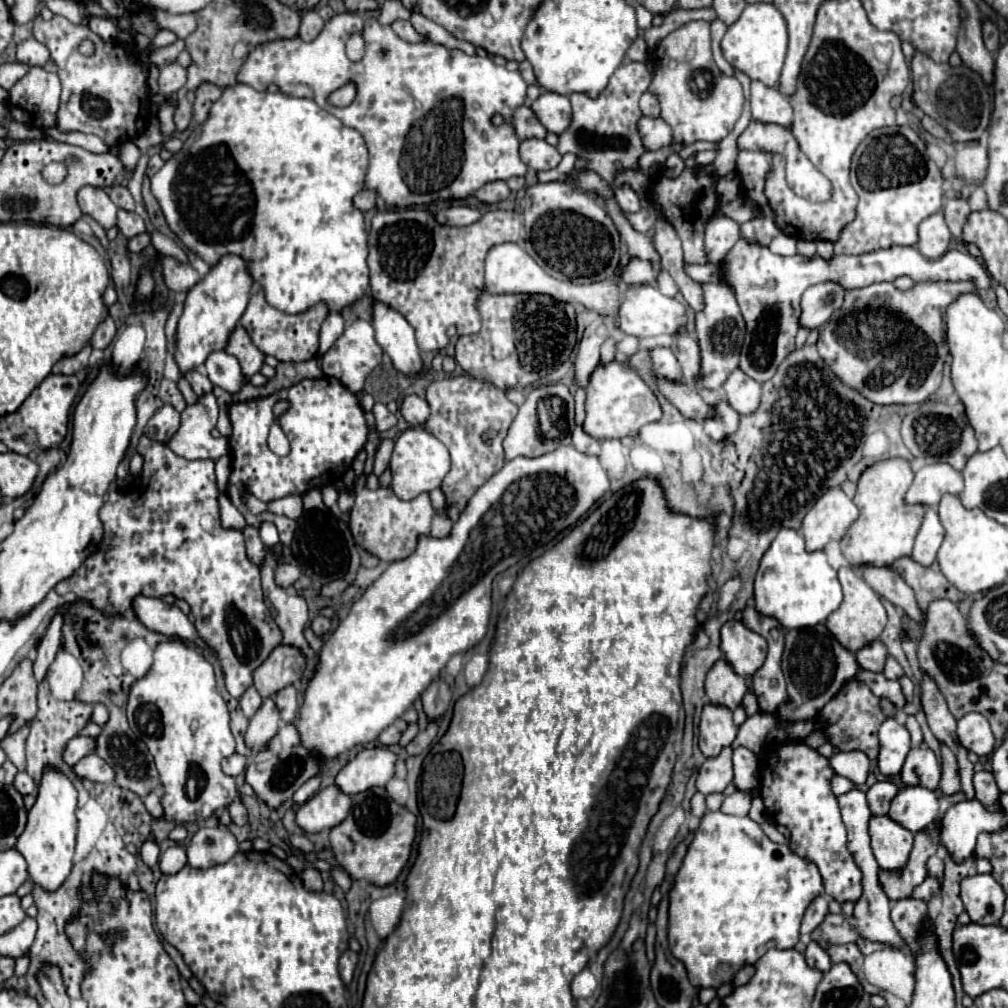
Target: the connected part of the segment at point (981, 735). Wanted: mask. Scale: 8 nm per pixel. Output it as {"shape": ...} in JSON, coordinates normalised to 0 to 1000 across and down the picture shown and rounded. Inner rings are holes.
{"shape":[[[959,707],[951,713],[949,731],[959,745],[973,749],[981,749],[987,743],[987,731],[983,727],[981,715],[973,707]]]}

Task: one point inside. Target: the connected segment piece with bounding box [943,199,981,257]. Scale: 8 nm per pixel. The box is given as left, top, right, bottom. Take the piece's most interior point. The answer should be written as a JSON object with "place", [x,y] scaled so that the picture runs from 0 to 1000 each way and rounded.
{"place":[948,209]}

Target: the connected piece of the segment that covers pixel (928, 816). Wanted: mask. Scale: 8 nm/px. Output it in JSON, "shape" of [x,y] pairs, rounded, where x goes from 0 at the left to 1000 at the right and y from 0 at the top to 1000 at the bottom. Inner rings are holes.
{"shape":[[[894,781],[880,807],[894,820],[910,826],[932,811],[932,791],[918,781]]]}

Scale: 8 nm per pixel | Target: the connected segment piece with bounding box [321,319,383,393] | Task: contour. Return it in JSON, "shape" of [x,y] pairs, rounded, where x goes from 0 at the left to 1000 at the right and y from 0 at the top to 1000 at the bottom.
{"shape":[[[354,316],[342,326],[342,330],[334,336],[334,340],[322,350],[322,354],[318,356],[318,366],[322,372],[334,374],[346,388],[356,390],[356,388],[360,388],[360,380],[362,380],[364,372],[378,360],[378,354],[380,354],[380,348],[370,334],[368,320]]]}

